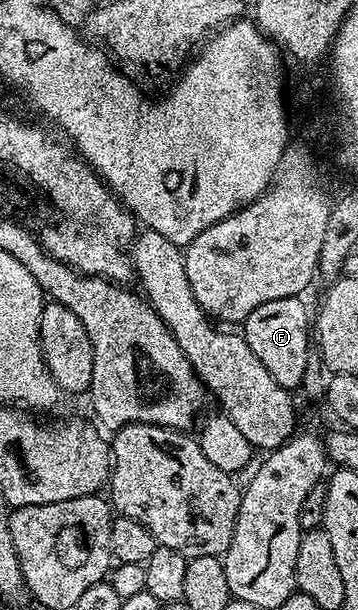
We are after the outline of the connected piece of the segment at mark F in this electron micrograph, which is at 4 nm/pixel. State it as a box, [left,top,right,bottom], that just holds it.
[240,297,312,391]

